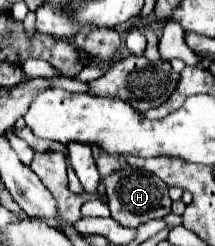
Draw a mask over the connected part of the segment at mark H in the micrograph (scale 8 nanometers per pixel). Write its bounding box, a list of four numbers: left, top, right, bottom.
[103,169,171,227]

